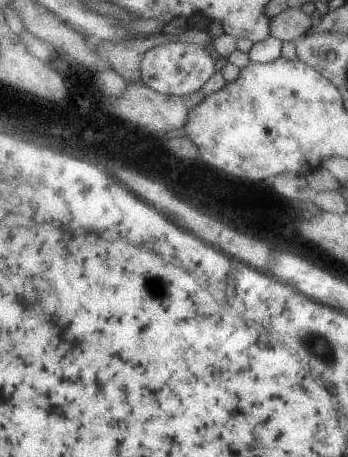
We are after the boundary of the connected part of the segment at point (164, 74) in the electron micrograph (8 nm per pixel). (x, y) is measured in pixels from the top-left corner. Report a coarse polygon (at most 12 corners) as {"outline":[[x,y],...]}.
{"outline":[[176,40],[143,61],[143,79],[189,96],[216,75],[206,47]]}

